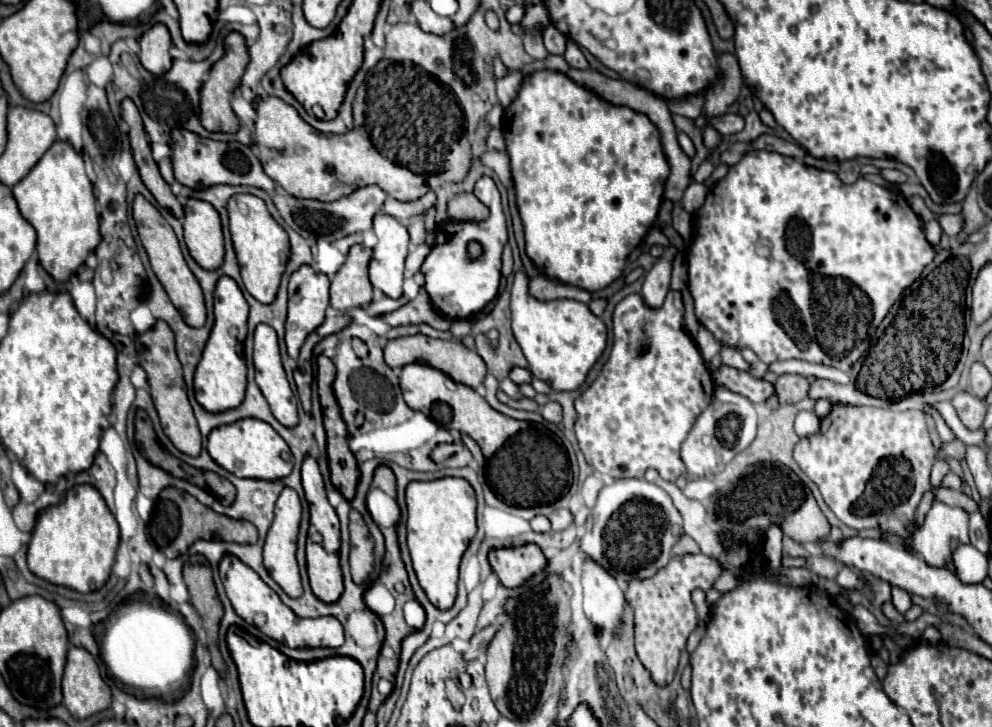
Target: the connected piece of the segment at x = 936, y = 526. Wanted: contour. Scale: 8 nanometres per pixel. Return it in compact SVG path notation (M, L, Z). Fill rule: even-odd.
M934 502L932 508L928 510L926 518L924 518L924 524L914 524L908 538L900 538L900 536L892 536L888 532L882 532L882 540L904 546L910 552L922 556L924 562L928 562L930 566L940 568L940 566L946 564L946 558L952 556L954 542L968 542L968 512L962 510L962 508L946 506L942 502Z

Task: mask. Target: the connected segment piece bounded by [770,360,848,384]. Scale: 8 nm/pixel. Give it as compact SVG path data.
M784 360L784 362L774 362L770 364L770 372L774 374L802 374L806 378L828 378L840 384L848 382L848 374L842 370L836 370L832 366L824 364L810 364L804 360Z

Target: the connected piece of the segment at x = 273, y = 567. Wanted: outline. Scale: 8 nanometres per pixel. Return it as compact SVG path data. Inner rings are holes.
M284 488L284 492L280 494L278 502L276 502L276 512L274 512L274 522L268 530L266 536L266 544L264 544L264 566L270 572L270 576L274 578L274 582L290 596L290 598L298 598L302 596L302 584L300 584L300 572L298 572L298 564L296 564L296 538L298 538L298 530L300 530L300 520L302 520L302 506L300 506L300 498L294 490Z

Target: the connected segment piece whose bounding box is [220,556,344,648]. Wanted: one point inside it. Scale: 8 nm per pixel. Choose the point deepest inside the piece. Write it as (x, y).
(249, 595)

